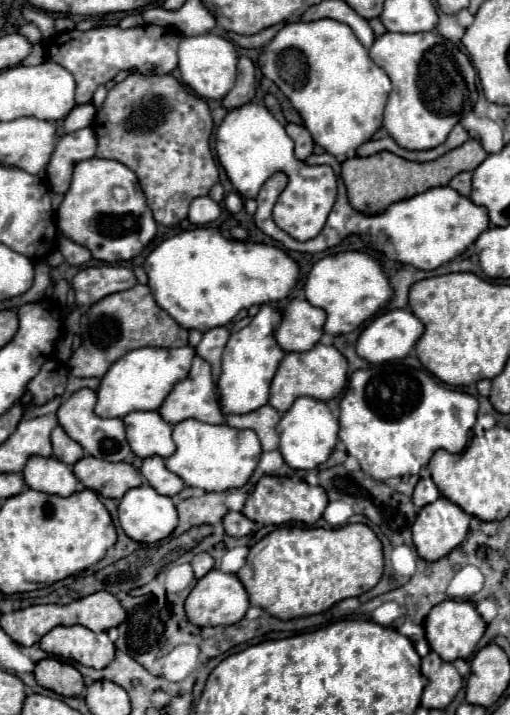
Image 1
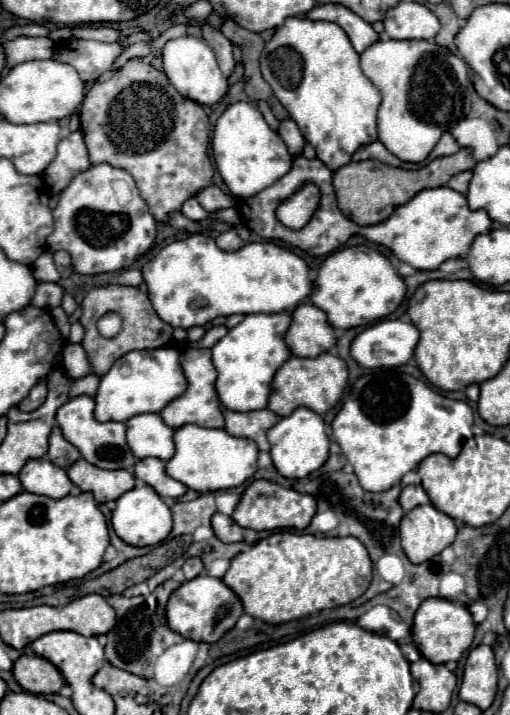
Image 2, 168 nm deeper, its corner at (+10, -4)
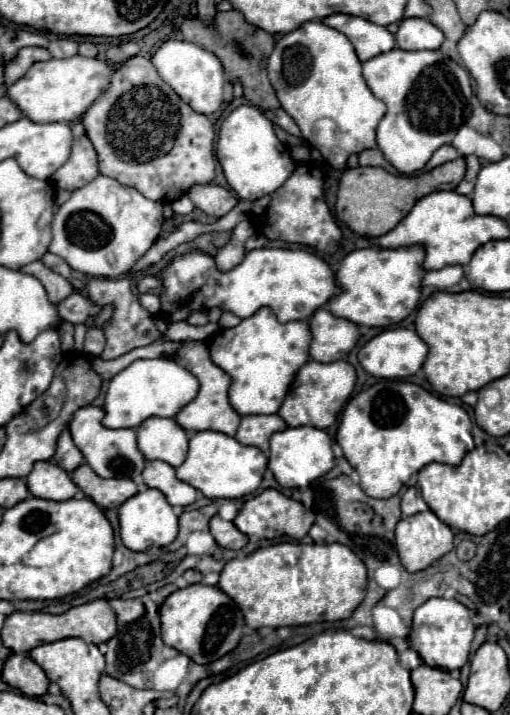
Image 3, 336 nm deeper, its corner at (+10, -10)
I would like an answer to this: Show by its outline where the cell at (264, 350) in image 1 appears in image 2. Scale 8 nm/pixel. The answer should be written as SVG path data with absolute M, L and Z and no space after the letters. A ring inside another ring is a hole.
M288 311L282 313L254 313L254 315L246 315L246 319L236 325L234 329L228 331L226 337L222 337L214 347L212 347L212 363L216 367L216 393L220 397L220 403L226 409L232 411L256 411L256 409L264 409L268 403L268 395L270 395L270 381L276 373L276 369L290 357L288 347L284 345L284 335L288 331L292 315Z

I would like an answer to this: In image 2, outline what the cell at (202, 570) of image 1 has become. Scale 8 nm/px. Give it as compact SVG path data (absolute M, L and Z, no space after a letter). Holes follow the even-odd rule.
M190 557L190 559L186 559L182 571L184 571L186 579L194 579L194 577L198 577L204 571L204 563L202 563L200 557Z

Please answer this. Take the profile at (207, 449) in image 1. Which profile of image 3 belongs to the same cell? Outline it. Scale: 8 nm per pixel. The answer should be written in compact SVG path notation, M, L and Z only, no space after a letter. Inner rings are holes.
M200 431L190 439L188 457L176 469L176 475L210 499L238 499L254 493L260 487L266 465L268 457L258 447L242 445L234 437L220 431Z

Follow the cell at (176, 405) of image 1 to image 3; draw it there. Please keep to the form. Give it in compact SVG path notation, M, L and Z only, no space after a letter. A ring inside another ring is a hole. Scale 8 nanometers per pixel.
M186 339L186 341L182 341L180 349L174 353L172 359L176 363L180 363L182 367L186 367L188 371L192 371L200 381L198 397L192 403L188 403L184 409L180 409L180 413L176 415L176 421L180 423L180 427L184 427L186 431L192 431L192 433L210 429L210 431L220 431L226 435L236 435L242 417L232 409L232 405L228 401L228 387L230 387L232 379L226 371L222 371L218 365L212 363L210 353L208 353L208 345L204 341Z

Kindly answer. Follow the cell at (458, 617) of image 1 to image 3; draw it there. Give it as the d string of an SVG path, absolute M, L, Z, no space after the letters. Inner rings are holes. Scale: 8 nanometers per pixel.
M428 599L414 611L412 629L408 635L408 645L420 655L428 667L452 671L460 669L470 657L470 645L474 639L476 625L470 619L470 611L456 599Z

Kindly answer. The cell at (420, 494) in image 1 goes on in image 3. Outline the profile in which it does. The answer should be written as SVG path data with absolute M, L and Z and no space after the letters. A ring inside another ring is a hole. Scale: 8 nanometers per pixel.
M408 487L408 491L402 495L402 515L414 515L420 511L428 511L428 505L424 503L418 487Z

